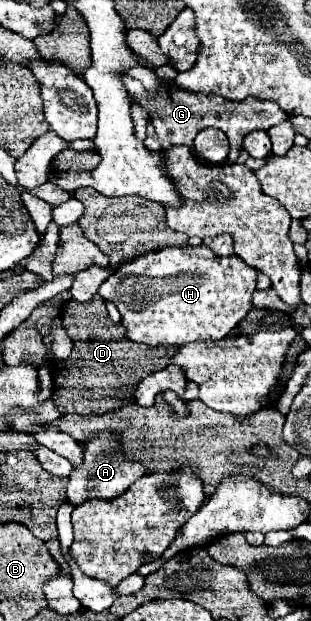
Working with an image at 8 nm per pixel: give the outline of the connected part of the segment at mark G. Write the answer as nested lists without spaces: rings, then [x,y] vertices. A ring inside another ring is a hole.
[[[124,78],[124,86],[128,93],[146,110],[152,126],[156,128],[156,134],[162,142],[166,144],[192,144],[188,136],[196,136],[196,130],[204,130],[204,128],[220,128],[230,142],[230,152],[228,158],[224,162],[232,164],[238,158],[238,152],[242,148],[242,140],[248,132],[252,130],[270,130],[272,126],[278,126],[280,122],[284,122],[288,118],[288,114],[272,100],[260,100],[254,96],[248,96],[240,102],[232,102],[226,100],[218,94],[192,94],[192,92],[184,91],[172,80],[162,80],[157,92],[153,96],[149,96],[142,82],[134,80],[134,78]]]

